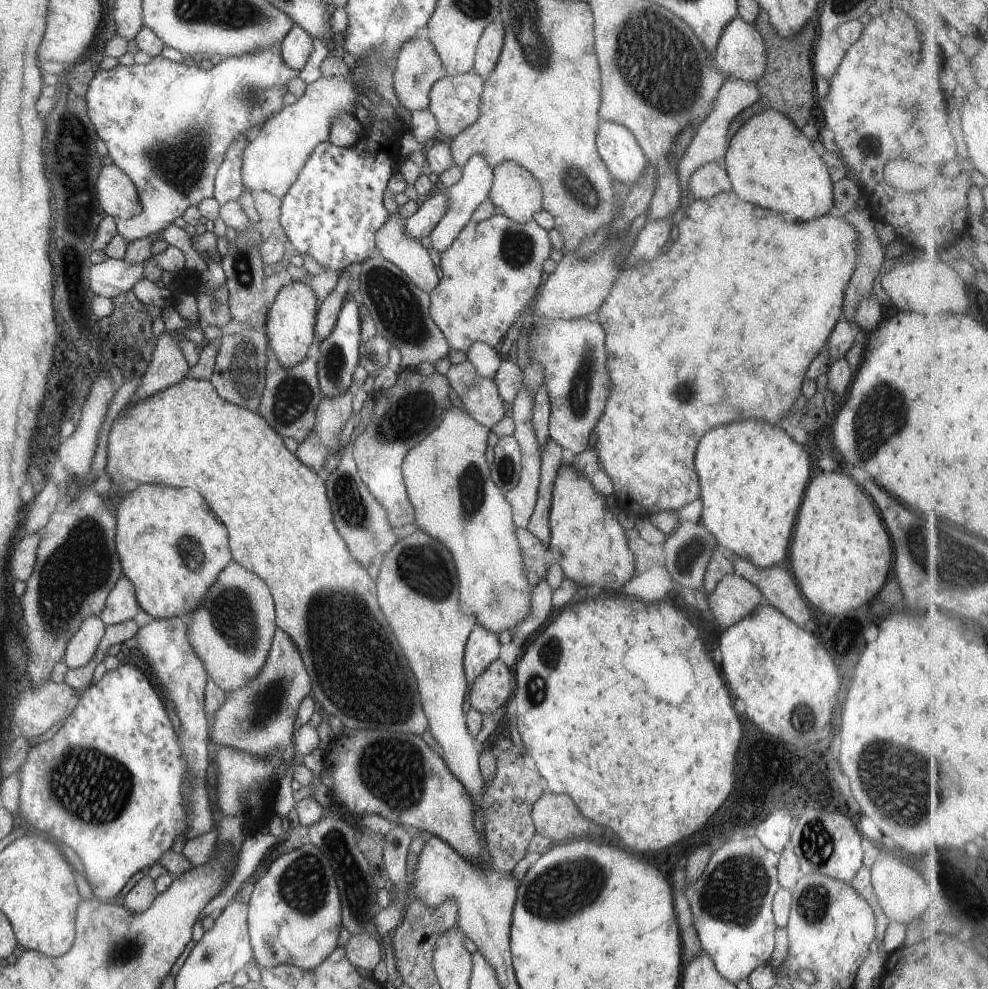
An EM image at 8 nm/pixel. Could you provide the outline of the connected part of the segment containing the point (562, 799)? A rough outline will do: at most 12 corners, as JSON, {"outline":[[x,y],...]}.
{"outline":[[542,793],[530,815],[553,843],[603,834],[566,794]]}

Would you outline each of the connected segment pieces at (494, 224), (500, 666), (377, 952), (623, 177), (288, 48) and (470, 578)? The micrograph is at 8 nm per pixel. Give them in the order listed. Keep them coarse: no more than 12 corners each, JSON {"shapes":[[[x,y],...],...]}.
{"shapes":[[[533,219],[467,221],[429,314],[451,350],[498,347],[552,245]],[[497,657],[468,687],[484,716],[511,697],[511,670]],[[367,932],[353,934],[344,946],[347,960],[372,972],[384,948]],[[600,121],[595,148],[630,187],[646,157],[625,126]],[[293,24],[280,40],[287,66],[299,70],[312,38]],[[452,406],[403,457],[413,524],[447,550],[459,610],[529,614],[489,429]]]}

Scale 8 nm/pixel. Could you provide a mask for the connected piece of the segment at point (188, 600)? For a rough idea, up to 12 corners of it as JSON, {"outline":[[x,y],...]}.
{"outline":[[139,484],[114,543],[138,607],[185,618],[232,561],[199,492]]}

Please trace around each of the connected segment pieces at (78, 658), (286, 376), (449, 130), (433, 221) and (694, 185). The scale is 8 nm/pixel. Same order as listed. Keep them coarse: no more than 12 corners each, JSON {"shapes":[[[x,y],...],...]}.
{"shapes":[[[87,616],[69,638],[62,661],[81,668],[95,656],[105,627]],[[268,352],[257,413],[299,443],[311,432],[319,390],[305,358],[281,368]],[[441,77],[427,110],[450,140],[479,116],[484,77]],[[447,190],[405,219],[405,236],[419,240],[447,210]],[[711,161],[695,168],[687,190],[709,200],[731,191],[725,168]]]}

